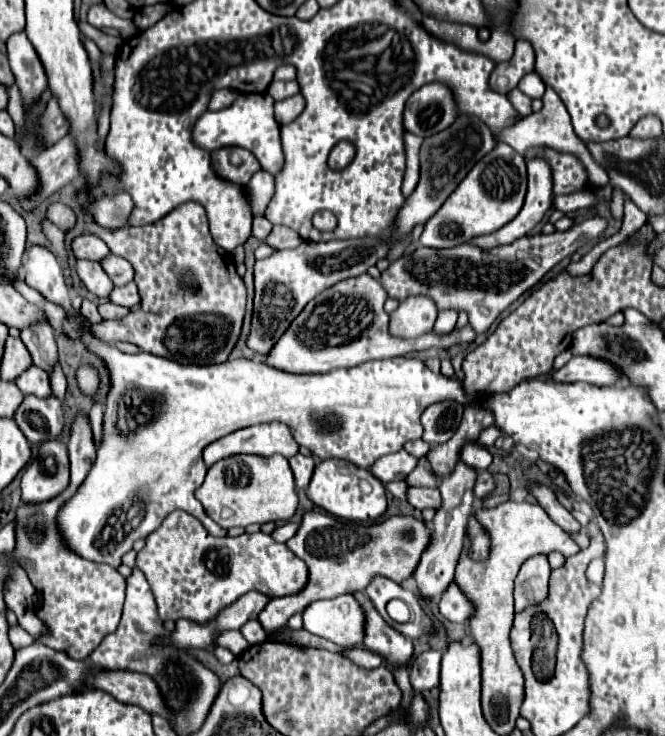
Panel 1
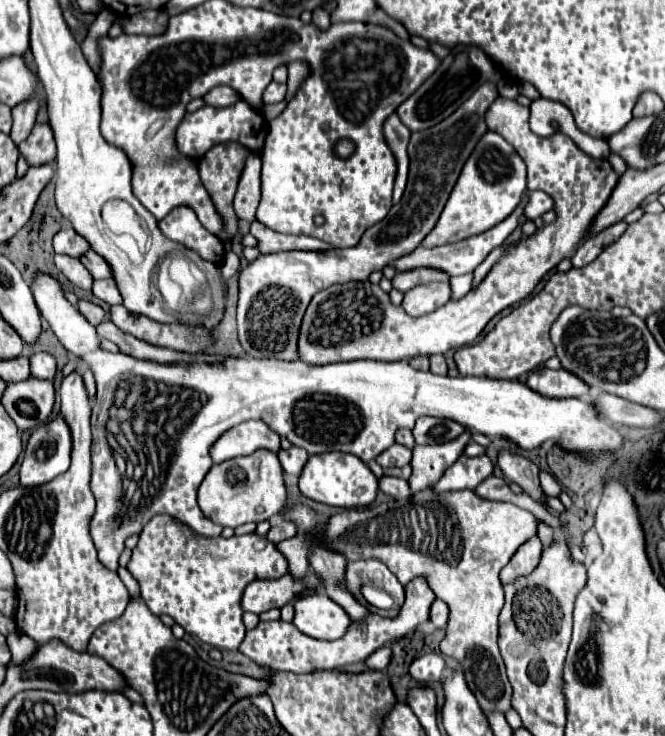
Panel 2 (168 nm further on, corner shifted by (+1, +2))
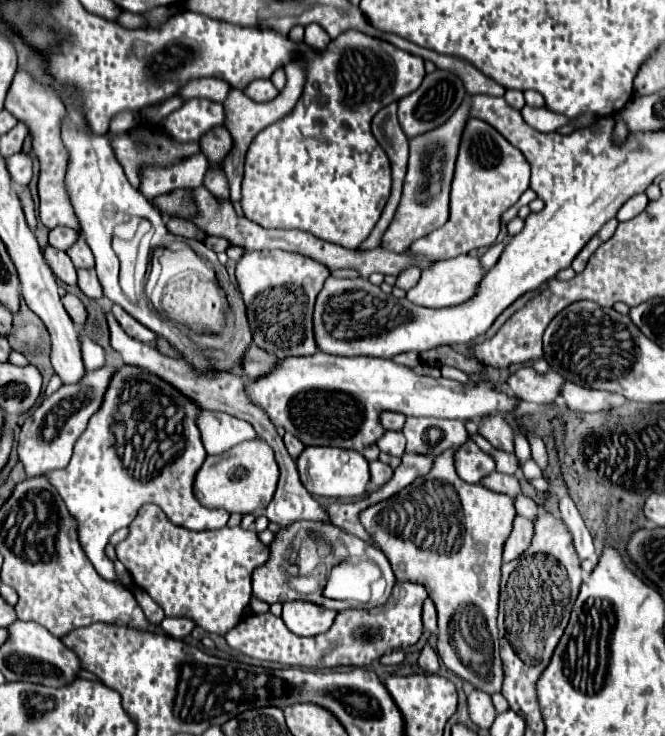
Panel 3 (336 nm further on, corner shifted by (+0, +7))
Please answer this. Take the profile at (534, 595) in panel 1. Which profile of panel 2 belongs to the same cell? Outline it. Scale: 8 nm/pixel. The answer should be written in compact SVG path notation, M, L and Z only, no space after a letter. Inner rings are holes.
M532 536L532 540L526 540L516 550L516 554L512 556L512 560L502 568L500 580L506 584L506 582L512 582L516 576L530 574L538 566L540 552L542 552L542 542L540 542L538 536Z

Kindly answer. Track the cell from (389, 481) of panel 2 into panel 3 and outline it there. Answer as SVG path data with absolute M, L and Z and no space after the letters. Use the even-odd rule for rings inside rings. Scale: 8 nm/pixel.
M381 461L371 463L371 483L375 487L383 487L393 477L393 469Z

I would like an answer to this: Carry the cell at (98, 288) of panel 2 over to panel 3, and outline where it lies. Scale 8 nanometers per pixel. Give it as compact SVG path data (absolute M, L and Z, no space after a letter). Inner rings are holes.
M79 269L77 275L79 275L79 287L87 297L93 297L93 299L103 297L103 287L97 279L95 269Z

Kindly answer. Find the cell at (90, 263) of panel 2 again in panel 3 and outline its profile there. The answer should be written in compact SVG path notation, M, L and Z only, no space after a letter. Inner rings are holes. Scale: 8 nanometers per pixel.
M79 237L77 243L73 243L73 247L67 249L67 253L77 269L93 269L95 267L95 257L83 237Z

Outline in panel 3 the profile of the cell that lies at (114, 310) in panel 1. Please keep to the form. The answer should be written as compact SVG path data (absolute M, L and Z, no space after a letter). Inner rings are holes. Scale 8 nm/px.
M67 293L61 301L63 301L63 305L65 305L65 309L67 309L67 313L69 313L69 317L73 319L75 325L83 325L87 321L87 309L77 295Z

